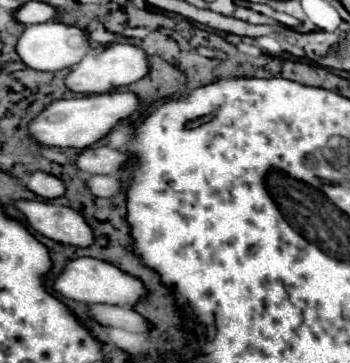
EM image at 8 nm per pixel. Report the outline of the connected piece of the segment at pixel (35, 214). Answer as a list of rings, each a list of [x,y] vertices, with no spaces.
[[[20,200],[16,206],[22,210],[30,226],[46,238],[78,248],[88,248],[94,244],[90,224],[74,208],[40,200]]]

